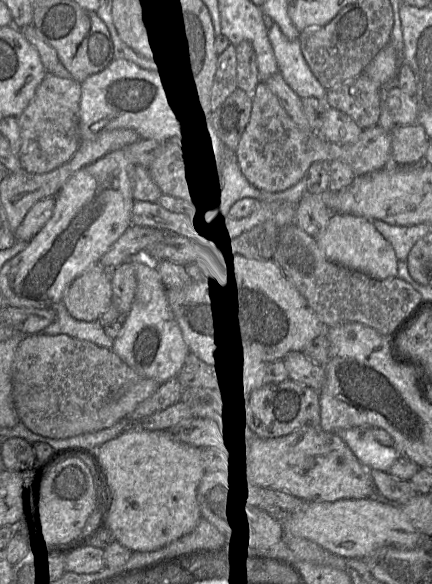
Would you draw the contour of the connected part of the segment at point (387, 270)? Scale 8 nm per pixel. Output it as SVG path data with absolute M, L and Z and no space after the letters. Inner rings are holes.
M332 213L326 229L316 238L323 255L330 261L357 270L376 279L397 276L397 263L392 245L374 227L372 220L350 214Z

